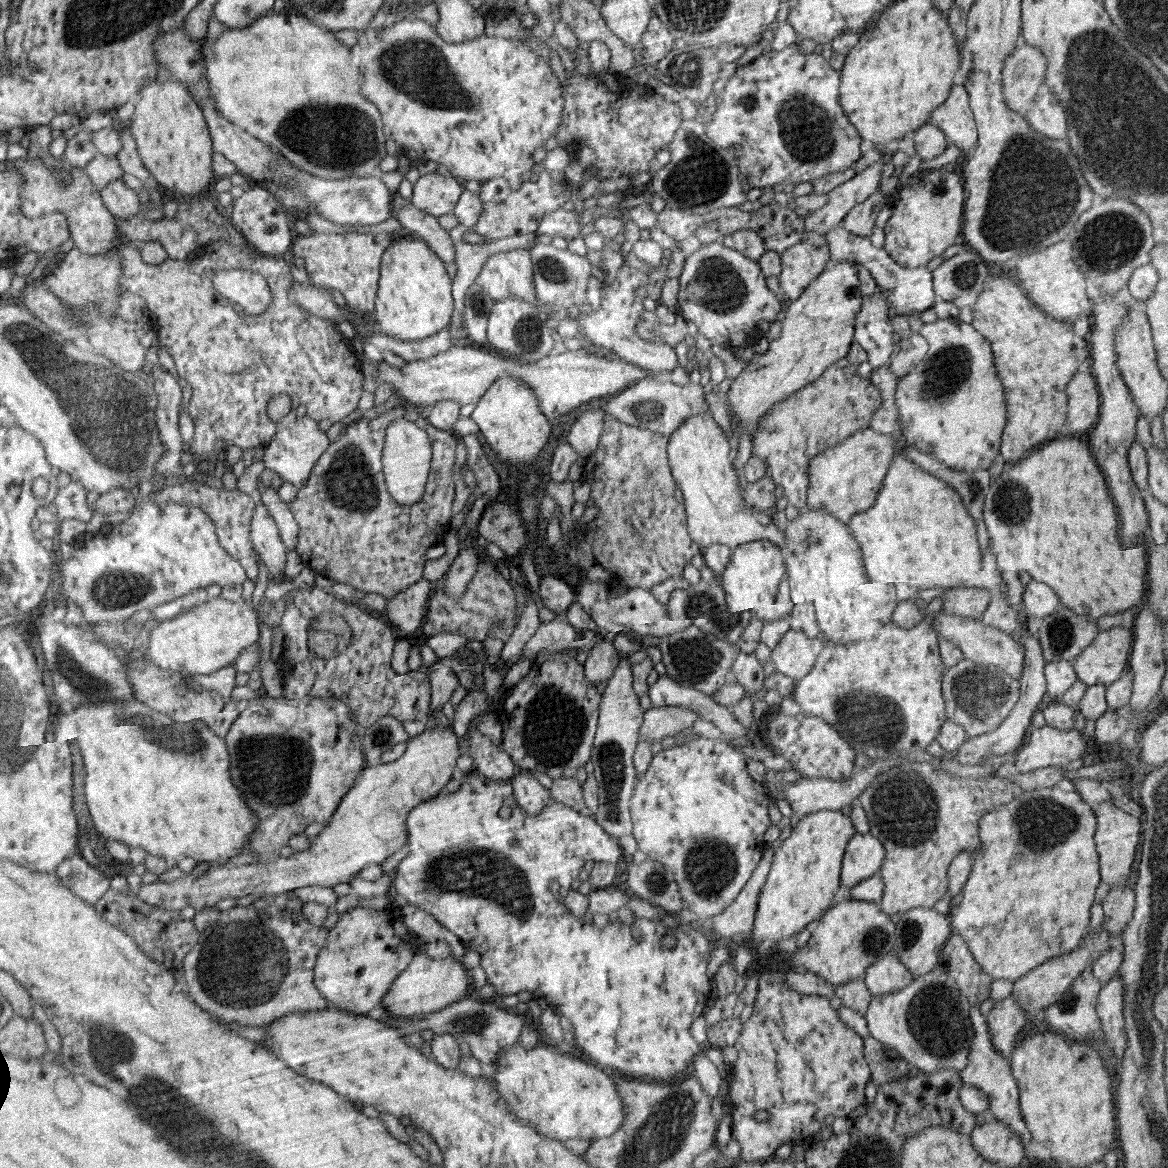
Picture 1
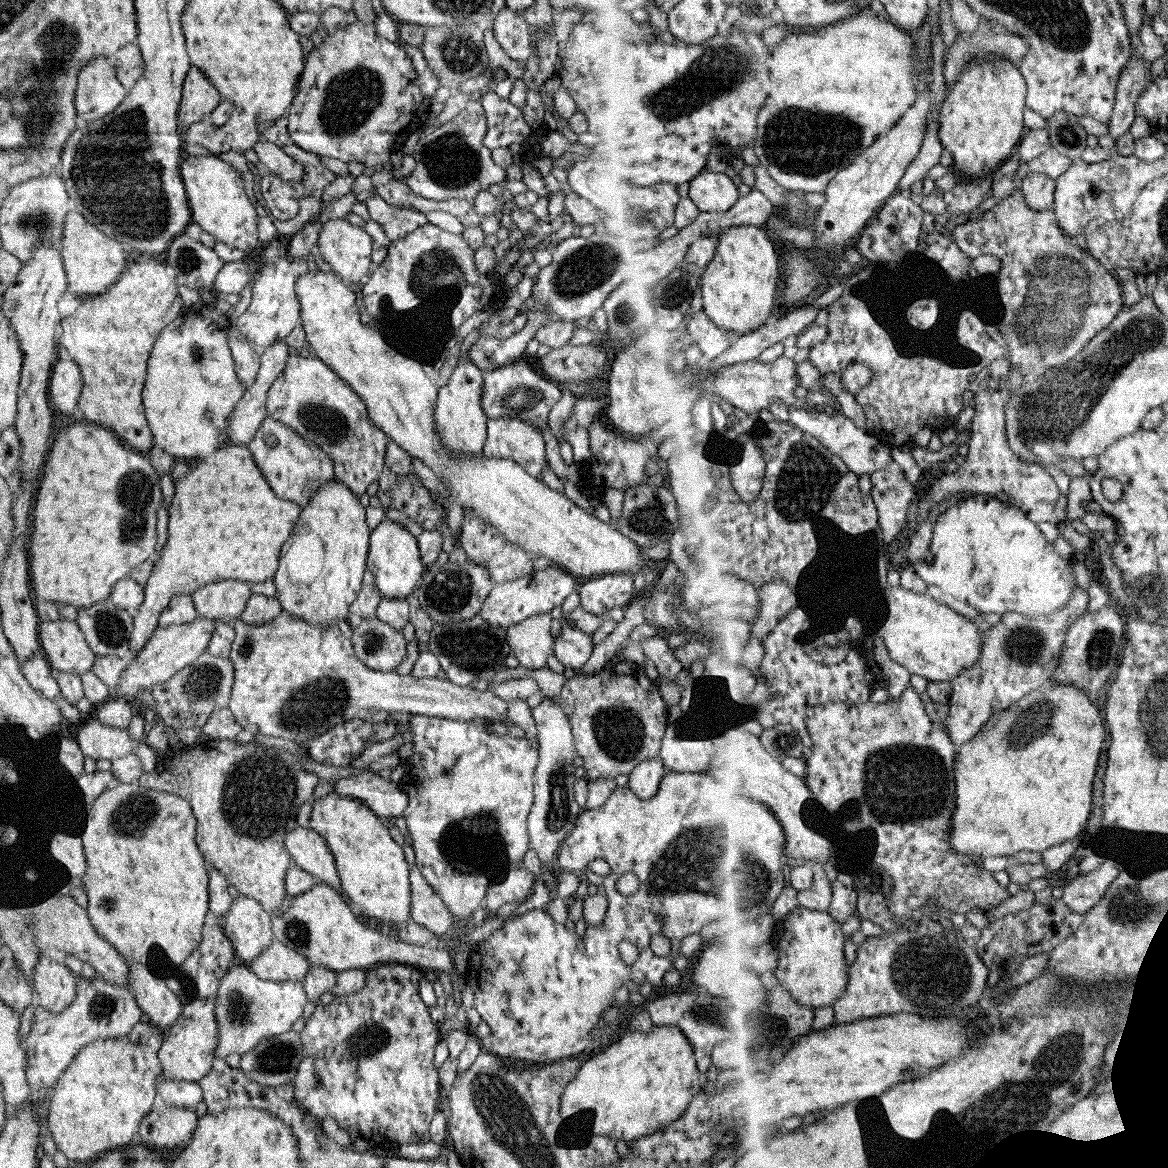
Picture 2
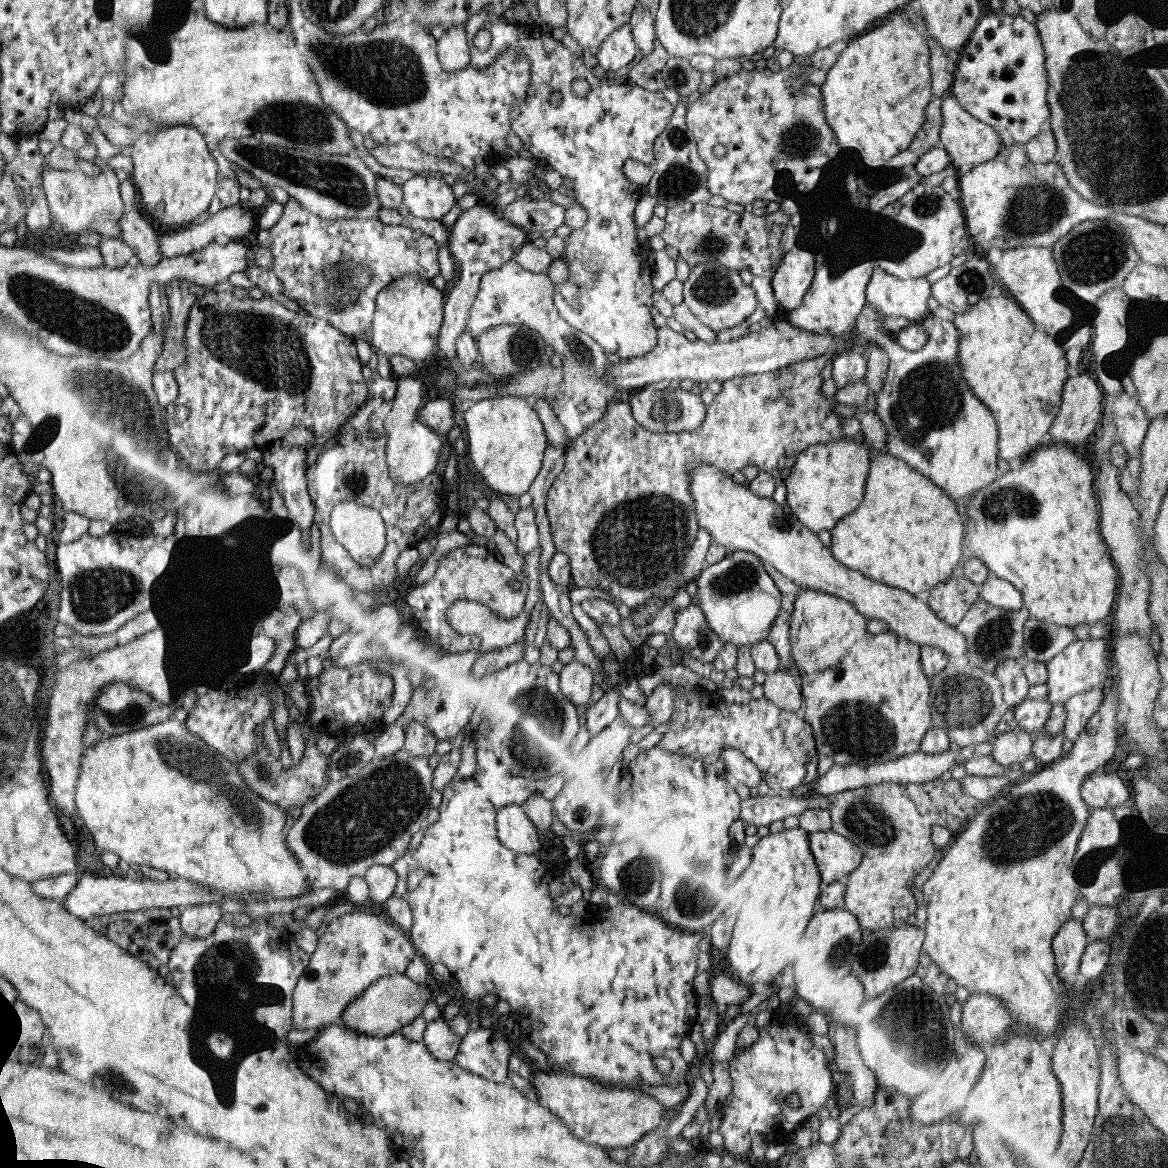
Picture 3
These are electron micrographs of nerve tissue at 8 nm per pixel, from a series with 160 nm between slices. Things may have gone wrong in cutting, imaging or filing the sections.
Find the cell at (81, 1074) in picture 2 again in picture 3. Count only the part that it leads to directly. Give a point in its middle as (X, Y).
(1017, 1101)

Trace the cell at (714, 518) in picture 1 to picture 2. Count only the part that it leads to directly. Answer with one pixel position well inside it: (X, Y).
(459, 421)

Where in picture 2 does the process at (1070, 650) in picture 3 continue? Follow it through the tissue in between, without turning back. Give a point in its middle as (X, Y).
(61, 643)

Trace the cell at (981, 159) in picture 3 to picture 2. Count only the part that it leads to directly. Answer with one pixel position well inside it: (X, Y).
(198, 97)

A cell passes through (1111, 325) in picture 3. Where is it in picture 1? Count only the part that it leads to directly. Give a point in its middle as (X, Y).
(1136, 355)

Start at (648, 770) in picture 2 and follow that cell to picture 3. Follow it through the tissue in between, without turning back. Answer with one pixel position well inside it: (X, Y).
(515, 831)

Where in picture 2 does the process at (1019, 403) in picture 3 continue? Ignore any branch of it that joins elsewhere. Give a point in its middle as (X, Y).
(109, 337)

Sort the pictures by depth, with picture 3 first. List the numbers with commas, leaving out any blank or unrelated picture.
3, 1, 2

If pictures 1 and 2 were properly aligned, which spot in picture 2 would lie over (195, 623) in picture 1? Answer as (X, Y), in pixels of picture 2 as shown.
(962, 627)

